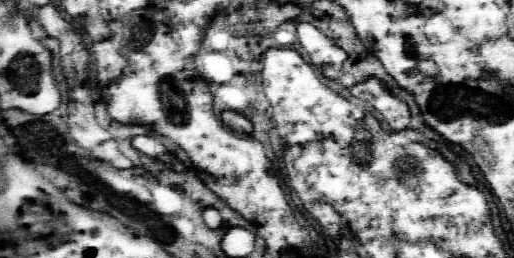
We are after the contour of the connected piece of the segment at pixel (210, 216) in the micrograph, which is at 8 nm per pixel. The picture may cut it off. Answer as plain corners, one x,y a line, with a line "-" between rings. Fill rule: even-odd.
203,207
203,221
205,221
205,225
211,227
211,229
219,229
219,227
225,225
221,213
219,213
215,207

